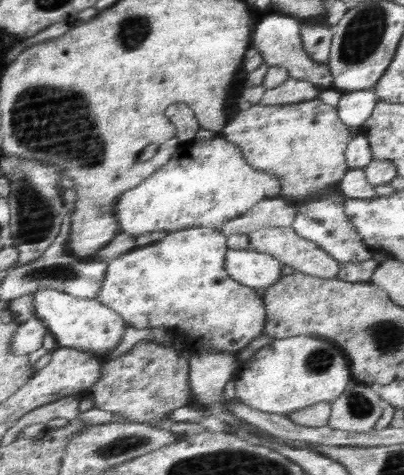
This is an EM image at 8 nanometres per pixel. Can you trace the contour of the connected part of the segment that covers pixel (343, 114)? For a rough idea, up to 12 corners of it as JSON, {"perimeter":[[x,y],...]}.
{"perimeter":[[373,89],[341,91],[341,122],[360,127],[378,102]]}

